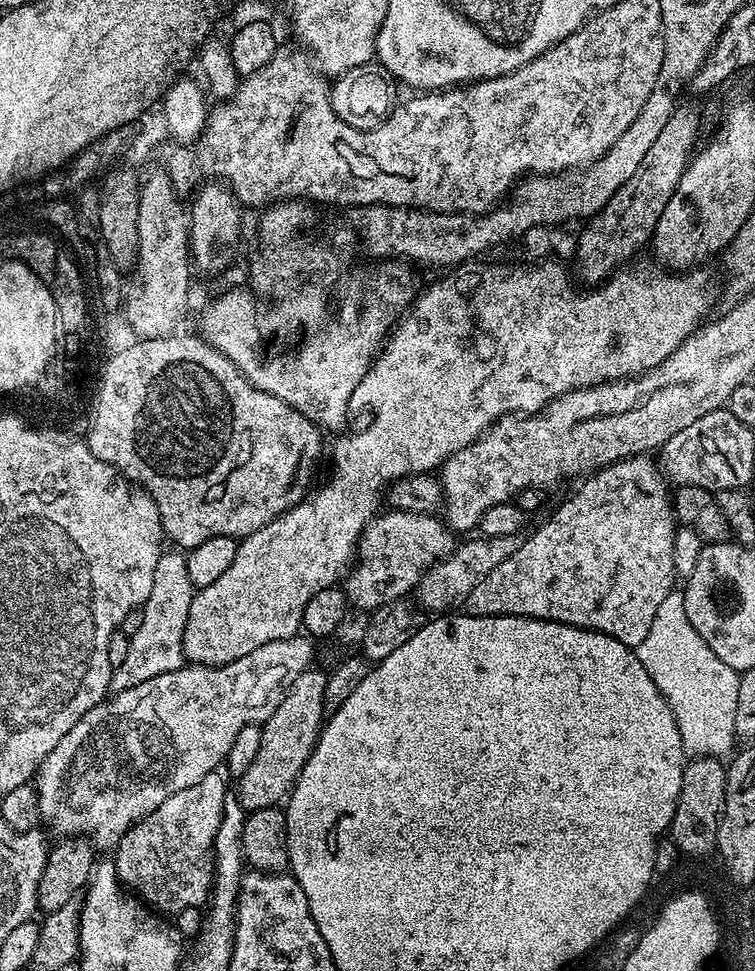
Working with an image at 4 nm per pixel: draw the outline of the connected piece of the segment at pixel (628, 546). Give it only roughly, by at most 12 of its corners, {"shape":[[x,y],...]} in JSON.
{"shape":[[648,454],[588,481],[463,603],[633,650],[678,580]]}

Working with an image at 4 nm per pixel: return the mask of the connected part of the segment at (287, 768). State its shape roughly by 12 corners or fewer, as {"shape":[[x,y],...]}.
{"shape":[[298,674],[238,777],[245,813],[277,807],[316,749],[328,677]]}

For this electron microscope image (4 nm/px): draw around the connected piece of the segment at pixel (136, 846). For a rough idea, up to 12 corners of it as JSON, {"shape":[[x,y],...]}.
{"shape":[[219,771],[166,798],[114,849],[149,909],[209,901]]}

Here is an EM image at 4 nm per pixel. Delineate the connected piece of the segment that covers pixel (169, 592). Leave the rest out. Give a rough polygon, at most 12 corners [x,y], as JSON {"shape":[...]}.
{"shape":[[161,551],[113,693],[185,667],[194,589],[185,553]]}

